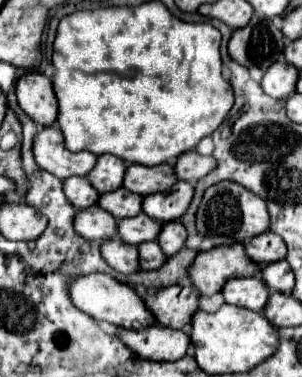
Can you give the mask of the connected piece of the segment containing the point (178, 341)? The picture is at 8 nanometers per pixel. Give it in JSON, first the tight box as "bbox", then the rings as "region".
{"bbox":[118,323,188,361],"region":[[[158,323],[140,329],[140,331],[128,331],[128,329],[120,329],[118,327],[118,339],[138,357],[142,359],[150,359],[150,361],[176,361],[180,357],[186,355],[188,351],[188,333],[180,331],[180,329],[168,329],[162,327]]]}

